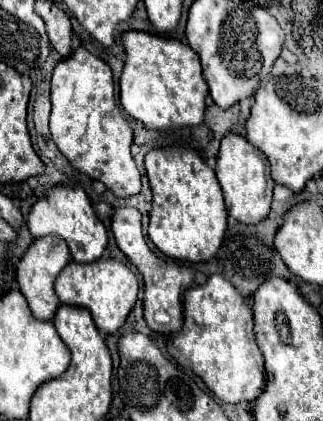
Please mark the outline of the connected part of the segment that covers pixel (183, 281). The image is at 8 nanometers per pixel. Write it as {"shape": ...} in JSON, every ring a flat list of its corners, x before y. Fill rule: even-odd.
{"shape":[[121,207,113,215,111,231,119,249,131,259,131,263,139,269,145,281,145,295,143,295,143,309,145,321,153,331,159,333,175,333,183,325,182,294,193,284,194,271,190,267,177,264,175,261,165,261,155,255,149,245,145,243,143,229,141,229,141,213,135,207],[177,295,179,295,179,321,177,321]]}

